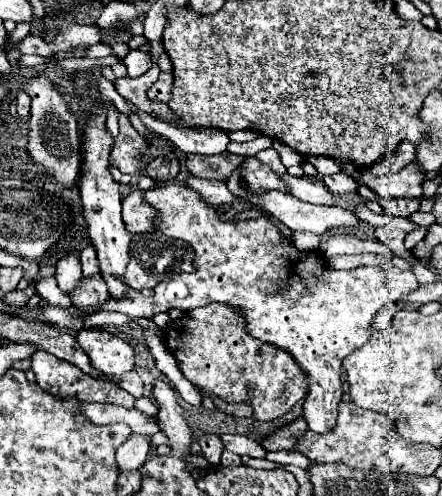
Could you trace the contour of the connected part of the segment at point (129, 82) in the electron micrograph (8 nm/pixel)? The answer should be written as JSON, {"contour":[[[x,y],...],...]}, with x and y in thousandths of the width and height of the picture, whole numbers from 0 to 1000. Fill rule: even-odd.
{"contour":[[[353,127],[346,129],[342,139],[317,153],[317,157],[262,157],[258,173],[271,185],[276,198],[294,202],[308,218],[317,218],[330,230],[353,230],[362,238],[389,238],[389,226],[380,226],[376,210],[367,206],[344,206],[335,202],[333,183],[348,169],[360,155],[364,141]]]}

